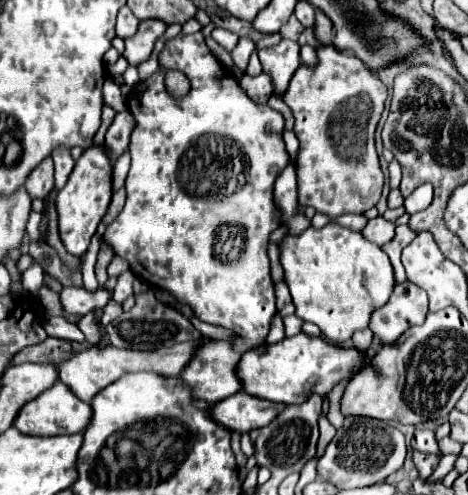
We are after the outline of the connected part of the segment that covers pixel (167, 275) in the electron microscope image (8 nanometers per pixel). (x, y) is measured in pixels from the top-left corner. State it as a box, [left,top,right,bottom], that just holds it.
[104,32,288,354]

